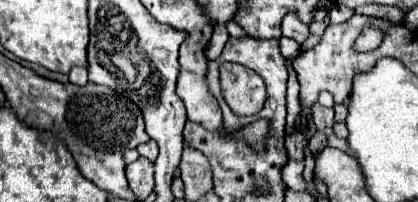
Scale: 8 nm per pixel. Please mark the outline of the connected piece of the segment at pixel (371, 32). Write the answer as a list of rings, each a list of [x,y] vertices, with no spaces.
[[[366,27],[362,31],[362,35],[356,39],[356,51],[370,51],[376,49],[382,43],[382,31],[378,31],[376,27]]]

